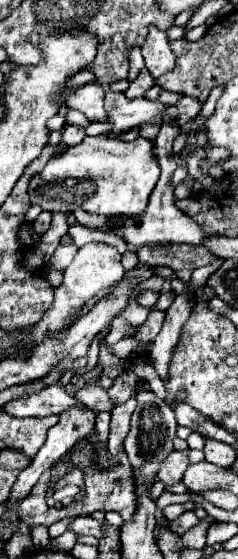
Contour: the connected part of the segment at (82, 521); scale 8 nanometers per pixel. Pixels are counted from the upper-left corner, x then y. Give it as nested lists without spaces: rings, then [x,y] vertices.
[[[76,517],[70,525],[70,529],[74,533],[82,533],[82,535],[94,535],[96,539],[104,539],[104,529],[102,529],[102,523],[98,523],[96,519],[92,517]]]

